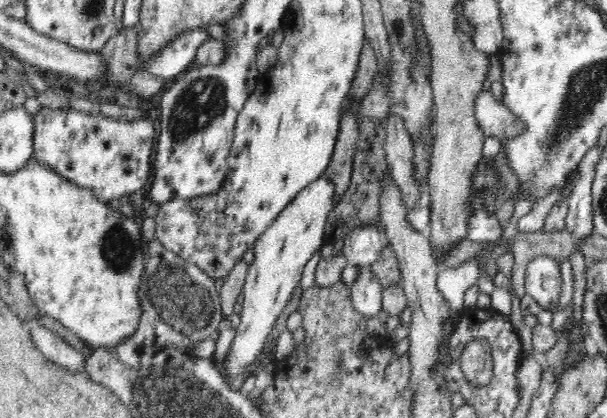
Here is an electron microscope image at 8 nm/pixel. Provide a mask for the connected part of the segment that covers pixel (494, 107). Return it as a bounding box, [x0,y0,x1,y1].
[475,91,526,139]

